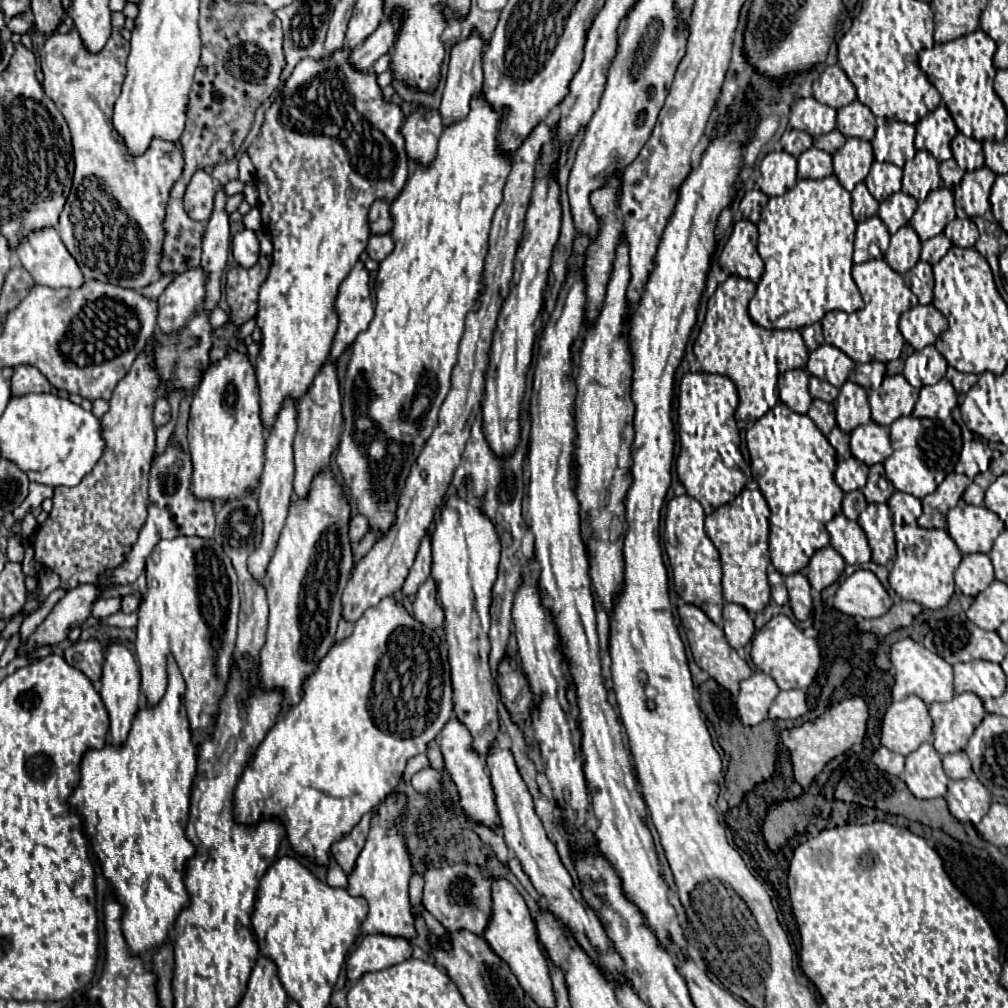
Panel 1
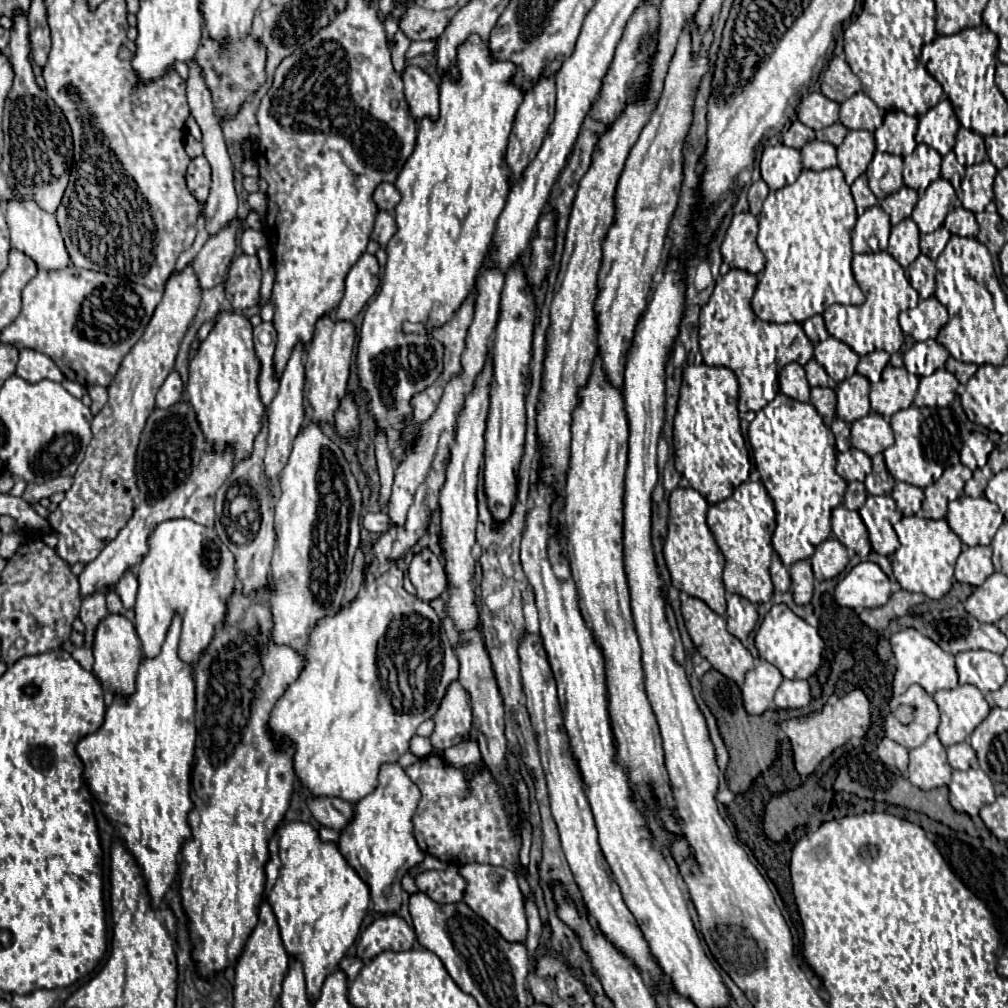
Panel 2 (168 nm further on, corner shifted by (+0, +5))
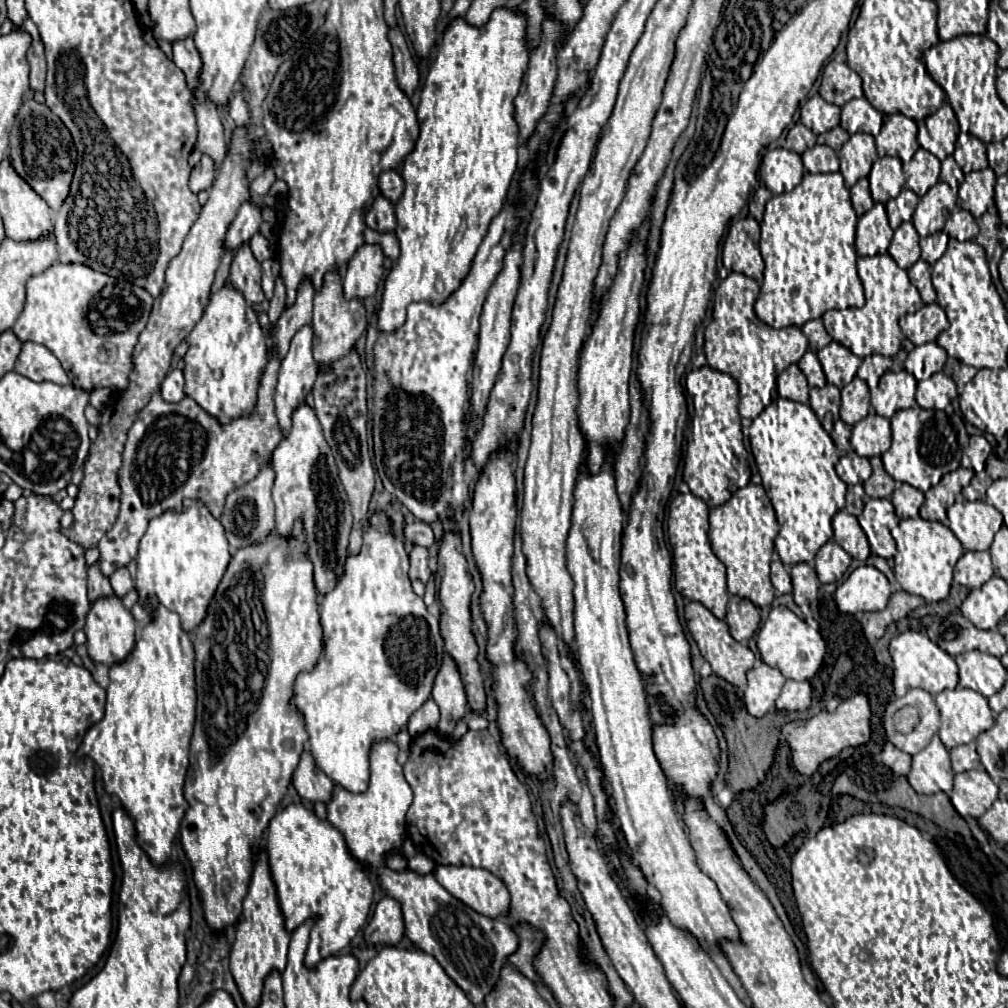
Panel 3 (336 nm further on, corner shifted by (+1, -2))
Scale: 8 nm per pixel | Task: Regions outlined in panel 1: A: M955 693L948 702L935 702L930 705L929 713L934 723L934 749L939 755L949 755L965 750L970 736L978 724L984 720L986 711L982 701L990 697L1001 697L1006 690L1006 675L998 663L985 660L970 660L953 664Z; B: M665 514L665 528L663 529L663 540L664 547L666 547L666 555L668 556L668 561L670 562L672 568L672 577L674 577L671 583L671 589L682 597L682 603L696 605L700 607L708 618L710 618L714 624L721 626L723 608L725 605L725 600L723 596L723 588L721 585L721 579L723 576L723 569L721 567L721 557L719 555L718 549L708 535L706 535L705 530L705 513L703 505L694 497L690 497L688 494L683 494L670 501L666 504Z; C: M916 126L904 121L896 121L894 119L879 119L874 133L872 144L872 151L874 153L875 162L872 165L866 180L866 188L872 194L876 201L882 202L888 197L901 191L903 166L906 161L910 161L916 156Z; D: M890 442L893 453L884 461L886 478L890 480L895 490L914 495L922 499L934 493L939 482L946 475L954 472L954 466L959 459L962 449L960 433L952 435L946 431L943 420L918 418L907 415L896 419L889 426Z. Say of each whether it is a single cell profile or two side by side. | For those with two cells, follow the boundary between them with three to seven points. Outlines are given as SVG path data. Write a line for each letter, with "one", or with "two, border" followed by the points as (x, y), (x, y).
A: two, border (957, 694), (970, 691), (982, 700)
B: one
C: two, border (875, 161), (893, 162), (901, 169)
D: one

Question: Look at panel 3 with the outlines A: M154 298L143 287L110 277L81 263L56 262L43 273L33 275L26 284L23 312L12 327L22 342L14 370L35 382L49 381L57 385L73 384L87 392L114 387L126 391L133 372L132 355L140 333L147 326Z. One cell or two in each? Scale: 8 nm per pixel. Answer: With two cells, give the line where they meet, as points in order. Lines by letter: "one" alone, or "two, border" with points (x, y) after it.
A: two, border (22, 342), (24, 340), (31, 340), (44, 344), (60, 362), (71, 382)

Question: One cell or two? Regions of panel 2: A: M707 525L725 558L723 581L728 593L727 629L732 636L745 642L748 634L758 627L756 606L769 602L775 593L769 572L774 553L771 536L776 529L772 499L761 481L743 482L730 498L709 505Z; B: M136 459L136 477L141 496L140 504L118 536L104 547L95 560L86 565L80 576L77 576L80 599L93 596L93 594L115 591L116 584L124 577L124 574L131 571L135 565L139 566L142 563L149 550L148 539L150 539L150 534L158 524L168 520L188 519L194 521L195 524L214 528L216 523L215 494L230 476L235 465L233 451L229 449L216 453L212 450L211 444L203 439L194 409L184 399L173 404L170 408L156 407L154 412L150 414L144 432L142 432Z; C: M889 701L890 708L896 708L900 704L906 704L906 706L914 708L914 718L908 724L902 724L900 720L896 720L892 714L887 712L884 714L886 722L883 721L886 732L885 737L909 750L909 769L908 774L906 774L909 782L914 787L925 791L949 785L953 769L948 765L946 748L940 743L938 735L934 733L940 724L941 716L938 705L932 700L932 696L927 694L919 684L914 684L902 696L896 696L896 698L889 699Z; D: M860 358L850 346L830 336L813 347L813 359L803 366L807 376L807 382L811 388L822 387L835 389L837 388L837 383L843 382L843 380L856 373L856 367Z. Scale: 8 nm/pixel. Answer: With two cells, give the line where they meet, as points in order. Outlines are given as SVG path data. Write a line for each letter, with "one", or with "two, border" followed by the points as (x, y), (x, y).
A: two, border (728, 594), (736, 593), (741, 595), (755, 606)
B: one
C: two, border (935, 733), (932, 733), (921, 744), (909, 751)
D: two, border (812, 359), (825, 371), (837, 382)

